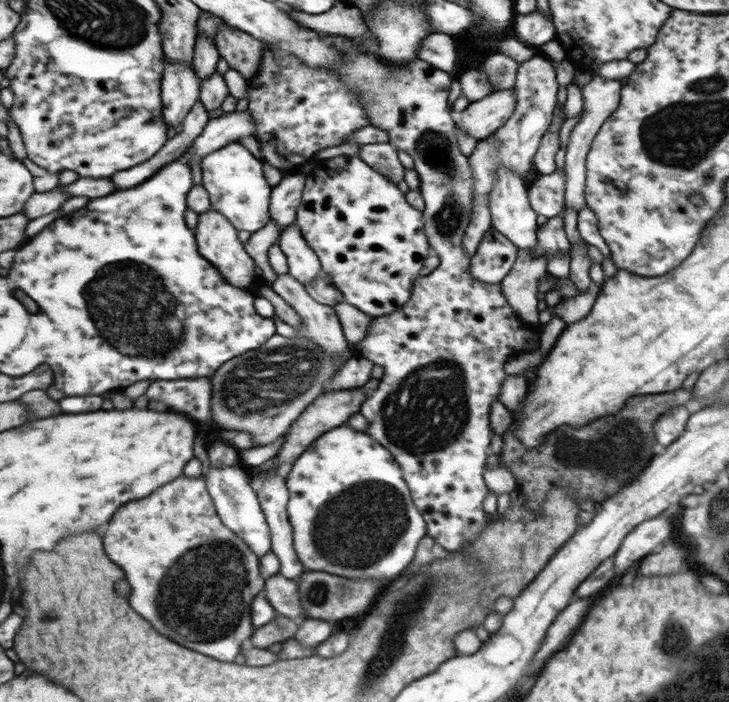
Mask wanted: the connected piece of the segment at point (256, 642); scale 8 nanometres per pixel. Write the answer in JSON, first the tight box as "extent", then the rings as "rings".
{"extent":[250,615,298,649],"rings":[[[278,615],[272,622],[257,627],[250,640],[256,648],[267,649],[275,642],[284,643],[289,638],[294,637],[298,627],[298,621]]]}

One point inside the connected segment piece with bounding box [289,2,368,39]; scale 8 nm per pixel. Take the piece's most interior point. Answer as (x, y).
(341, 19)

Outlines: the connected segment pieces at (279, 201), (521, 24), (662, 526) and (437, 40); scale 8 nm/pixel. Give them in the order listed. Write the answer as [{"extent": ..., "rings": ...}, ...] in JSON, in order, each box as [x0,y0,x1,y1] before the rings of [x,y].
[{"extent":[269,170,304,229],"rings":[[[298,170],[286,173],[283,179],[273,187],[272,202],[269,204],[269,216],[280,229],[295,224],[297,208],[301,206],[304,176]]]},{"extent":[513,10,556,48],"rings":[[[537,10],[533,14],[518,16],[514,20],[513,35],[526,46],[539,48],[556,36],[556,26],[552,16],[545,17]]]},{"extent":[614,515,672,576],"rings":[[[670,515],[645,520],[625,536],[621,550],[614,556],[614,576],[622,576],[624,572],[628,572],[632,566],[641,562],[644,556],[654,552],[654,548],[662,540],[670,536],[672,524],[670,520],[666,520],[668,516]]]},{"extent":[418,33,458,72],"rings":[[[444,33],[430,34],[421,44],[418,58],[434,65],[443,72],[454,72],[458,67],[458,48],[455,37]]]}]

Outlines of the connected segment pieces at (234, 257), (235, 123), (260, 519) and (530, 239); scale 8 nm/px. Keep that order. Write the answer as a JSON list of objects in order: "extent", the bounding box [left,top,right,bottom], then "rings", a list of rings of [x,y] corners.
[{"extent":[196,208,256,290],"rings":[[[212,208],[210,212],[201,216],[196,232],[202,254],[217,265],[226,281],[238,288],[250,290],[248,286],[252,286],[252,282],[254,282],[254,268],[256,266],[254,266],[252,257],[248,256],[248,251],[244,250],[242,242],[236,236],[238,228],[224,214]]]},{"extent":[183,110,258,166],"rings":[[[234,110],[212,119],[206,131],[192,143],[192,147],[188,147],[183,158],[190,166],[194,166],[194,158],[205,159],[212,152],[236,142],[242,136],[253,135],[257,138],[256,129],[258,126],[252,120],[250,110],[244,110],[244,112]]]},{"extent":[207,464,271,558],"rings":[[[242,464],[222,468],[211,466],[207,476],[218,516],[222,517],[226,528],[237,533],[259,558],[265,556],[271,550],[270,529],[257,497],[256,485],[250,480],[249,470]]]},{"extent":[489,168,540,256],"rings":[[[508,168],[498,170],[498,180],[494,183],[494,188],[489,191],[489,207],[492,214],[492,229],[500,231],[508,240],[511,240],[518,248],[530,250],[537,256],[540,252],[540,238],[537,232],[540,227],[536,223],[537,213],[534,212],[529,203],[529,191],[522,179],[516,172]]]}]

